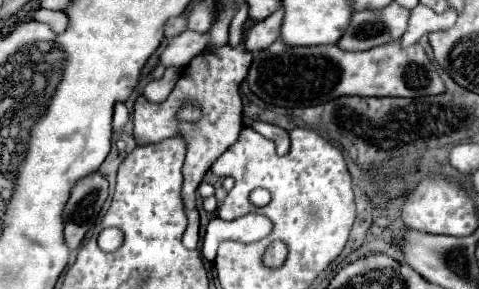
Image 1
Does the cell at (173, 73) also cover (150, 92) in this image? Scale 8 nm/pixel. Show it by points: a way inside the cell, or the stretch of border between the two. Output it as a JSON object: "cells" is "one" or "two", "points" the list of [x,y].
{"cells":"one","points":[[163,87]]}

